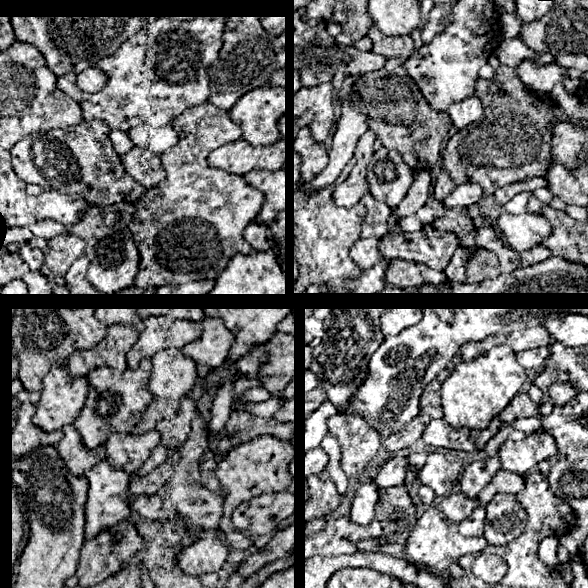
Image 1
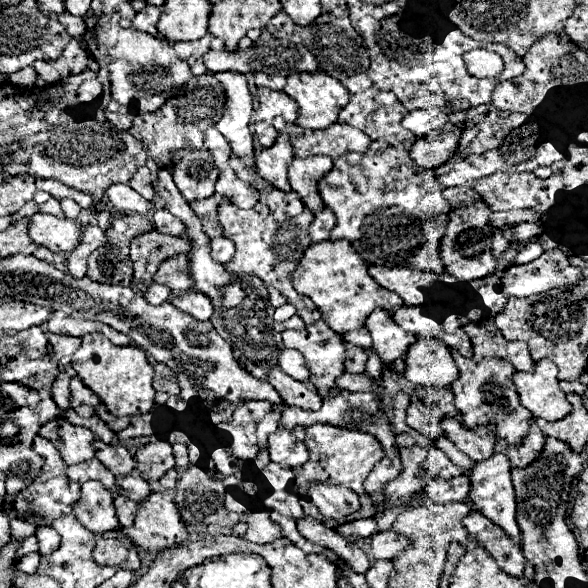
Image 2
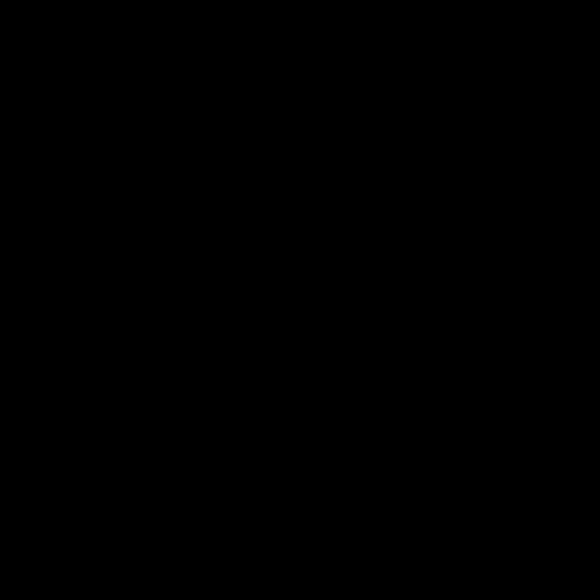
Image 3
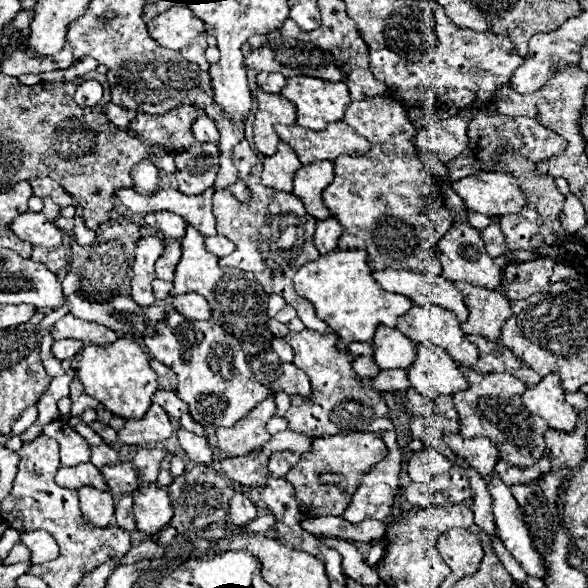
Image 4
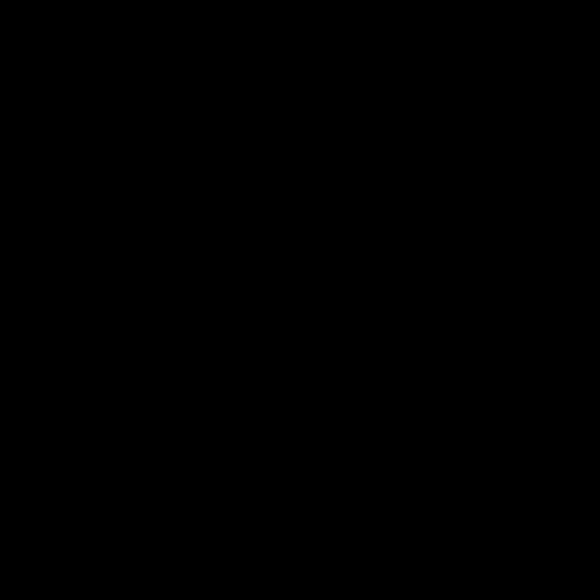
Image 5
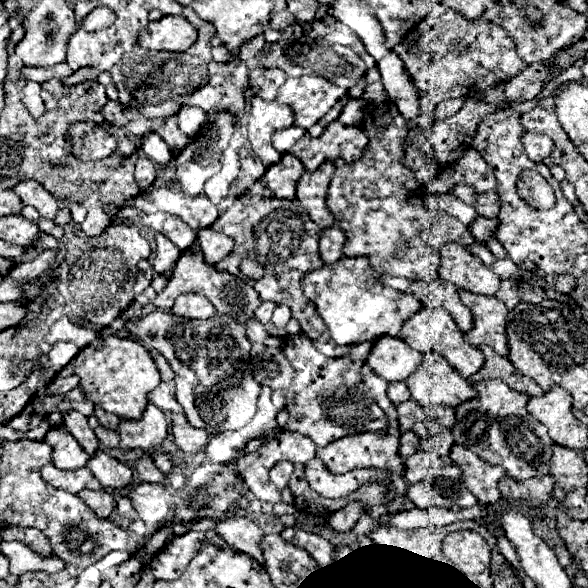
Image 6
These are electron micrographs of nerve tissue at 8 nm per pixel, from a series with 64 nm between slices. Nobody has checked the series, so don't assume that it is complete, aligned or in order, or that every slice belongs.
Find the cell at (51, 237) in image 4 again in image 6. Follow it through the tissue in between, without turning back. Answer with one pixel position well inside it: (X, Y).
(18, 230)

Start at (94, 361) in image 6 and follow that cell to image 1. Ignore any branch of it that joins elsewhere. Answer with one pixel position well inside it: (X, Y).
(478, 389)

